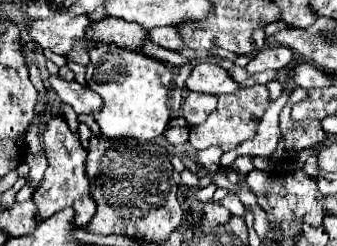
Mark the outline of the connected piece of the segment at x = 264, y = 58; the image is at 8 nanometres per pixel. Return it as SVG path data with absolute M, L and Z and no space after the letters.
M269 46L259 50L251 62L245 66L245 70L249 74L255 72L263 72L263 70L281 70L291 62L291 50L287 50L285 46Z

